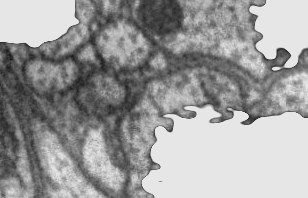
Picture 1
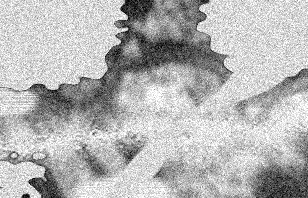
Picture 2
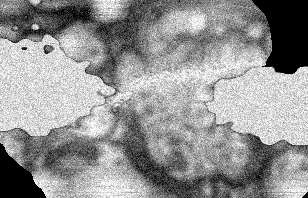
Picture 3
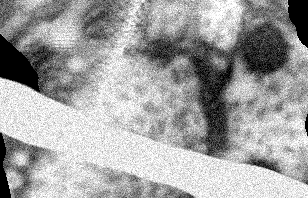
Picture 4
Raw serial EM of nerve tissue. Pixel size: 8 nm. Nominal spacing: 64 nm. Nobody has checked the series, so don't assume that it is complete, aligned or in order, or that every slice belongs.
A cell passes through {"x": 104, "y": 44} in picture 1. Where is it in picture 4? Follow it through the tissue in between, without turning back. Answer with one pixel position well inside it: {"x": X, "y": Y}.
{"x": 219, "y": 14}

